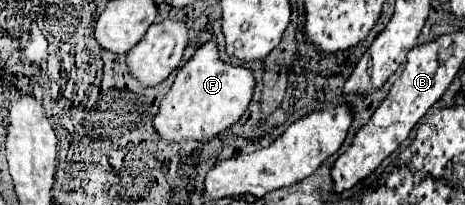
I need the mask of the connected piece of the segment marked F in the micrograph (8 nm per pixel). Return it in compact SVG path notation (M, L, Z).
M205 42L197 48L195 56L179 68L175 82L167 96L159 104L159 112L153 118L153 128L163 142L181 142L197 140L209 142L221 132L229 130L247 110L255 88L253 70L249 68L231 68L219 60L217 44Z

